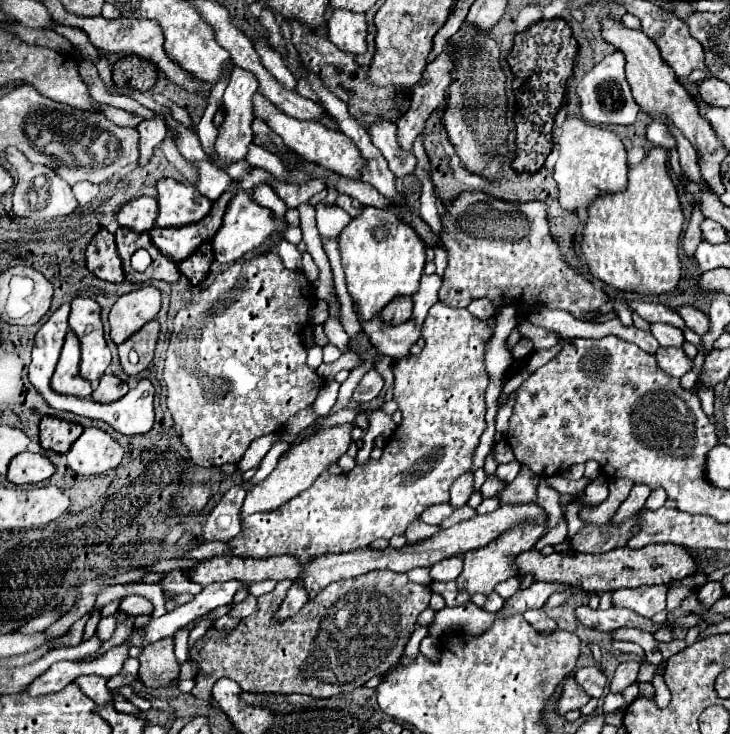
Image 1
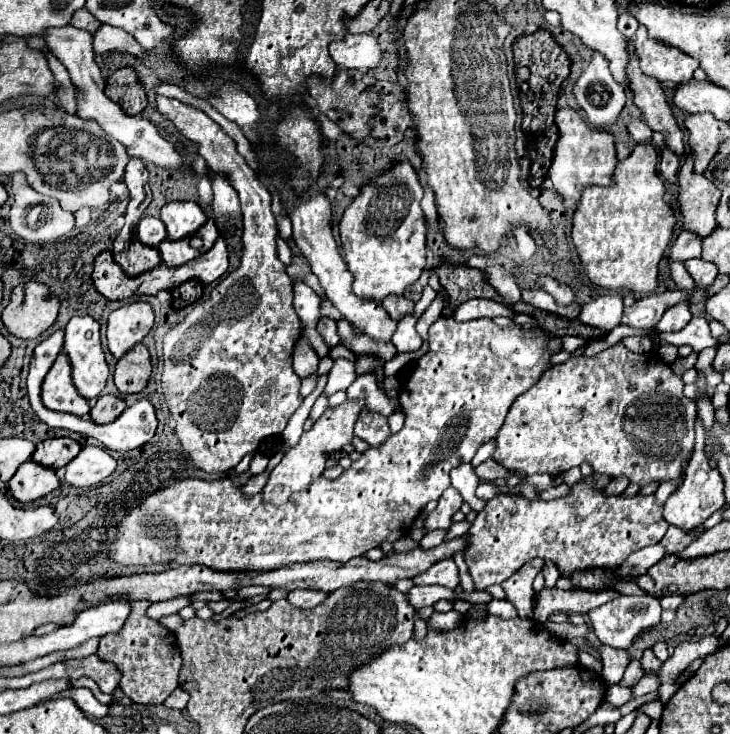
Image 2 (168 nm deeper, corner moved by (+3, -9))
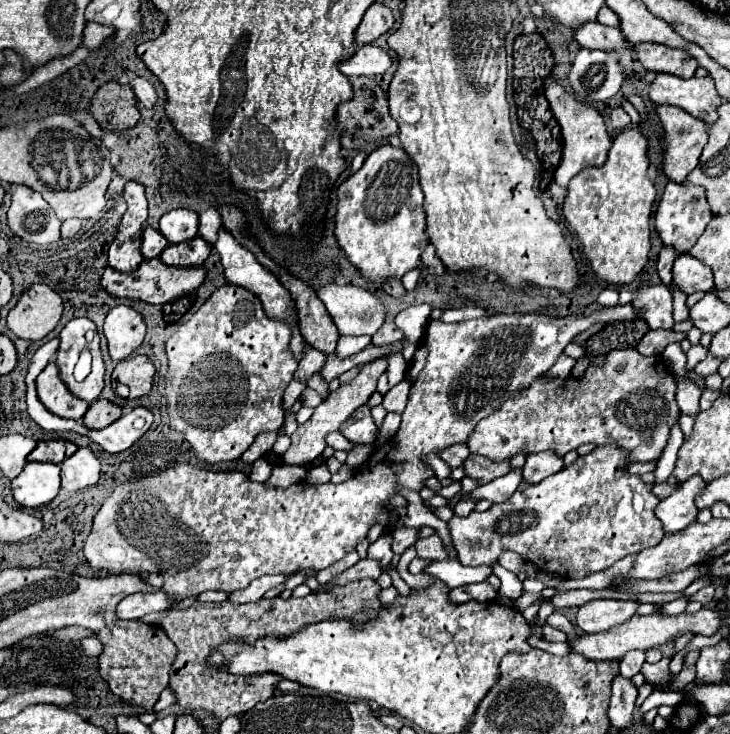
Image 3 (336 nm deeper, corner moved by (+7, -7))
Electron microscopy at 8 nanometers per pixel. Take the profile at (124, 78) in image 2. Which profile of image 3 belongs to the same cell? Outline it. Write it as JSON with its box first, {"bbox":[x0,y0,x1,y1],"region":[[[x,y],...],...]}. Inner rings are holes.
{"bbox":[91,81,137,133],"region":[[[109,81],[97,89],[91,99],[91,113],[103,131],[119,133],[137,125],[137,99],[129,85]]]}

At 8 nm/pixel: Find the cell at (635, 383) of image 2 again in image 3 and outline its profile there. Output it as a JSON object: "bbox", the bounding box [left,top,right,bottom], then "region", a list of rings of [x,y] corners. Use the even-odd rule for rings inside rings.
{"bbox":[467,349,681,461],"region":[[[615,349],[607,355],[607,363],[603,367],[589,365],[587,373],[581,379],[539,377],[527,389],[515,393],[509,401],[505,401],[501,409],[497,409],[493,415],[481,419],[481,423],[477,423],[477,427],[469,435],[467,447],[473,453],[485,455],[493,461],[505,461],[521,449],[525,449],[527,453],[555,449],[557,455],[563,457],[583,443],[619,443],[623,449],[629,451],[629,461],[653,461],[661,457],[669,439],[669,429],[679,419],[679,415],[681,411],[675,401],[675,379],[667,371],[665,361],[657,355],[645,357],[635,349]]]}

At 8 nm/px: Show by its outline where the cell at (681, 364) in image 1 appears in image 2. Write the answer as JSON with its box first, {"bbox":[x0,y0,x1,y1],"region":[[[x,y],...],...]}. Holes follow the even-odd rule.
{"bbox":[671,351,698,375],"region":[[[693,351],[689,356],[687,357],[677,357],[673,363],[671,363],[671,369],[673,369],[673,373],[675,375],[683,375],[687,369],[691,369],[693,365],[695,365],[695,361],[698,359],[698,353]]]}

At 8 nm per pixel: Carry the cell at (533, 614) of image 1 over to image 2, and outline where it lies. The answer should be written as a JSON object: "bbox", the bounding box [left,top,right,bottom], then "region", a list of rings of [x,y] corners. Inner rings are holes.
{"bbox":[487,599,517,619],"region":[[[493,599],[487,607],[491,615],[497,615],[501,619],[517,619],[517,609],[507,599]]]}

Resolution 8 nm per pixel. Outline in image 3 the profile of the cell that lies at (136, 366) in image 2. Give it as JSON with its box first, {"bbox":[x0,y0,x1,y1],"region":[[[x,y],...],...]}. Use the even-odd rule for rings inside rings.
{"bbox":[113,355,155,399],"region":[[[145,355],[129,357],[117,363],[113,371],[113,381],[119,381],[129,387],[129,399],[139,399],[151,391],[155,377],[155,367]]]}

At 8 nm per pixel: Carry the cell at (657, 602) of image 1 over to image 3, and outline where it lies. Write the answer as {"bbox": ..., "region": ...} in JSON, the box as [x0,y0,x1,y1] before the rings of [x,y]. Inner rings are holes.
{"bbox":[577,599,639,633],"region":[[[599,599],[589,601],[577,611],[577,627],[585,633],[601,633],[613,625],[621,625],[635,615],[639,603],[635,601],[613,601]]]}

